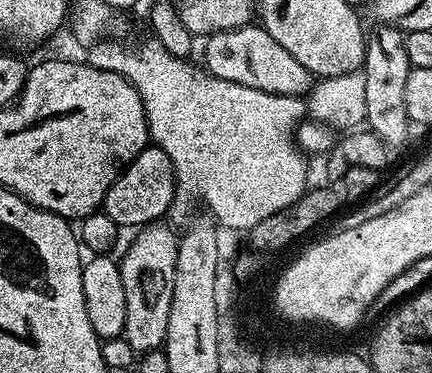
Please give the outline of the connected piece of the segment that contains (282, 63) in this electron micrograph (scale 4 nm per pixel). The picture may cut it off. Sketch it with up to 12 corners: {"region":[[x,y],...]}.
{"region":[[262,25],[207,36],[207,74],[307,96],[314,77]]}

